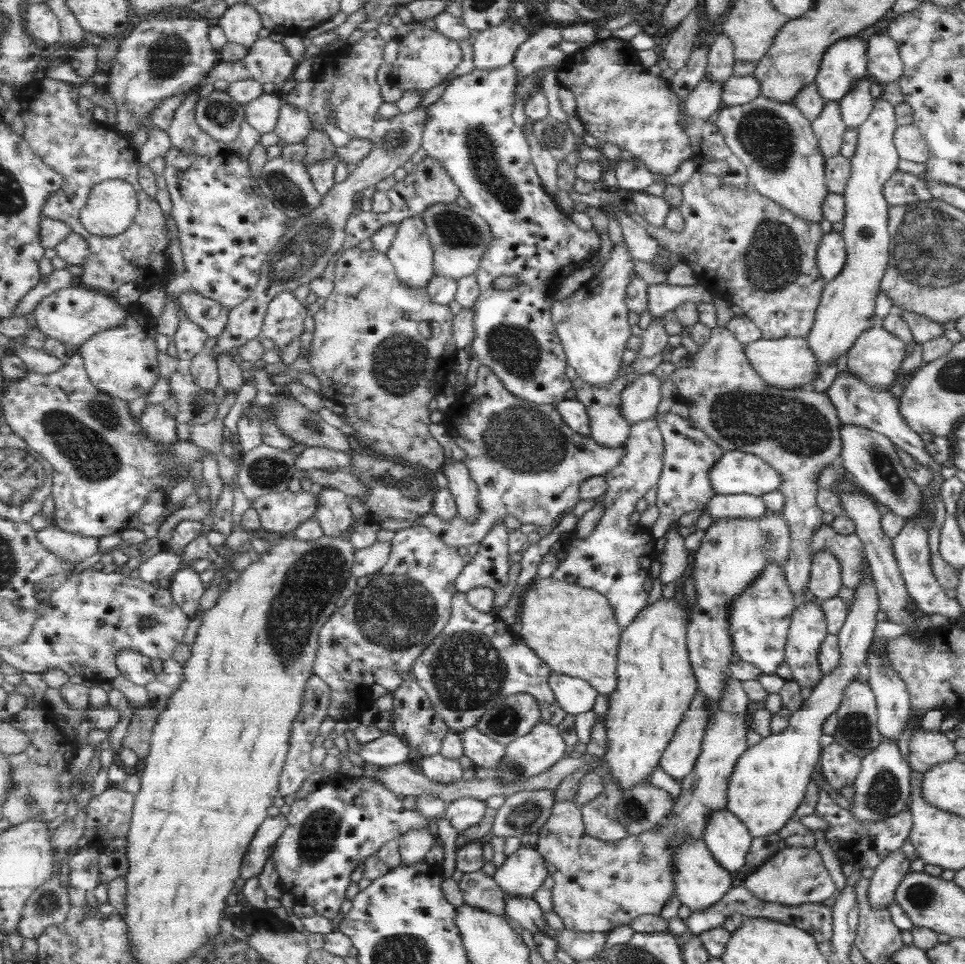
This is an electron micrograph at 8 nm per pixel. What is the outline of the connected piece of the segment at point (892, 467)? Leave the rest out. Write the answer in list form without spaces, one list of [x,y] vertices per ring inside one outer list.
[[[841,424],[840,439],[842,439],[842,467],[854,477],[861,488],[880,504],[884,504],[891,513],[900,516],[905,522],[916,522],[922,510],[922,491],[920,486],[908,476],[904,466],[897,456],[896,447],[890,439],[880,432],[854,426],[854,424]]]

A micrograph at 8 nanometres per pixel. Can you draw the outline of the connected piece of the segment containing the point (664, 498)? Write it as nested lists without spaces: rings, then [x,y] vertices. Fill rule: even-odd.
[[[670,411],[659,416],[658,422],[665,438],[666,459],[658,490],[657,505],[660,508],[660,517],[652,530],[656,538],[664,538],[672,525],[684,514],[699,510],[716,494],[708,473],[724,451],[706,432],[696,428],[691,419],[687,420]]]

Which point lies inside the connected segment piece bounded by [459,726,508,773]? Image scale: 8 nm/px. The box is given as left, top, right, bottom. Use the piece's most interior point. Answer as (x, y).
(483, 750)

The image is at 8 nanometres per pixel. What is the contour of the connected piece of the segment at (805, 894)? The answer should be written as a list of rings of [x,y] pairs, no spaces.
[[[782,847],[774,857],[768,859],[754,873],[741,883],[754,896],[766,902],[798,906],[806,903],[822,903],[837,891],[828,870],[823,865],[820,854],[815,850]]]

